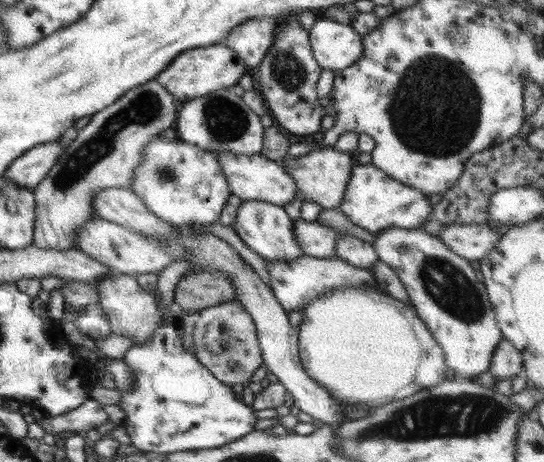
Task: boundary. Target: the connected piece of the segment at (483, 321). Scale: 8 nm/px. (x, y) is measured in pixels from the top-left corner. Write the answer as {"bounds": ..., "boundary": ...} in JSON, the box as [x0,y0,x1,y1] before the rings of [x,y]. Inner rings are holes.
{"bounds":[372,228,502,378],"boundary":[[[389,228],[376,234],[372,242],[379,261],[388,264],[400,278],[412,302],[412,308],[432,332],[433,338],[442,346],[445,365],[457,376],[472,378],[483,374],[491,366],[495,347],[501,342],[502,334],[496,326],[496,316],[484,283],[477,279],[469,260],[455,254],[442,240],[417,228]]]}

